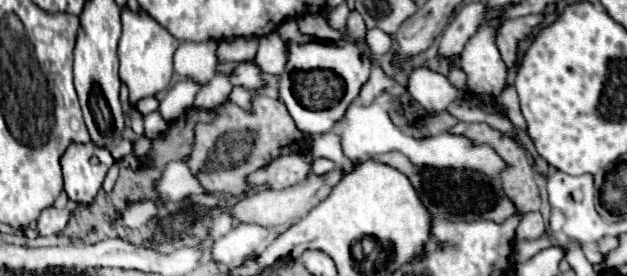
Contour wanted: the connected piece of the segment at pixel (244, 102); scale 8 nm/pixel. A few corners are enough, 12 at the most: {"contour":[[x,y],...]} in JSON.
{"contour":[[233,87],[229,99],[244,110],[252,108],[252,94]]}

